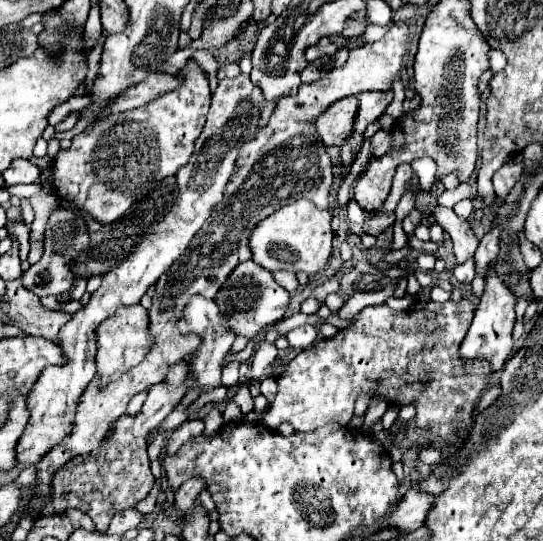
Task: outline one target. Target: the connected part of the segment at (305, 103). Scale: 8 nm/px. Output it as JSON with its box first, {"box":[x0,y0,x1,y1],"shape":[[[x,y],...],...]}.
{"box":[35,21,409,499],"shape":[[[393,21],[391,29],[383,35],[383,39],[349,49],[349,59],[345,61],[343,67],[333,69],[327,77],[315,83],[301,84],[299,93],[295,97],[289,95],[279,99],[279,105],[275,107],[269,123],[265,125],[265,135],[261,135],[259,131],[253,141],[241,147],[239,167],[237,173],[231,177],[231,183],[227,185],[223,203],[215,207],[215,213],[205,223],[203,231],[195,235],[195,241],[191,241],[191,247],[187,247],[187,251],[179,257],[179,261],[173,263],[159,277],[155,285],[157,295],[153,295],[153,305],[149,309],[149,335],[153,337],[153,345],[149,347],[145,359],[139,365],[125,371],[121,379],[109,383],[107,387],[99,387],[97,377],[89,383],[87,391],[79,399],[71,433],[57,447],[47,451],[47,455],[43,455],[43,459],[37,463],[39,485],[35,489],[35,495],[47,499],[53,473],[75,455],[85,455],[97,449],[105,439],[111,423],[125,413],[129,399],[135,393],[147,389],[149,385],[161,383],[171,363],[185,359],[189,353],[197,349],[201,339],[197,335],[181,335],[177,331],[171,333],[175,329],[173,323],[175,319],[179,319],[183,305],[189,301],[193,293],[201,293],[213,299],[215,293],[221,289],[223,281],[227,279],[227,275],[231,273],[231,269],[237,267],[241,261],[251,259],[247,239],[251,235],[251,229],[261,219],[265,219],[267,215],[275,213],[279,207],[285,207],[287,203],[293,203],[297,199],[309,199],[319,209],[331,207],[329,205],[331,183],[333,183],[331,159],[315,131],[313,119],[341,97],[357,95],[361,91],[391,91],[393,79],[401,77],[401,63],[403,63],[407,39],[409,39],[409,25],[405,21]]]}

